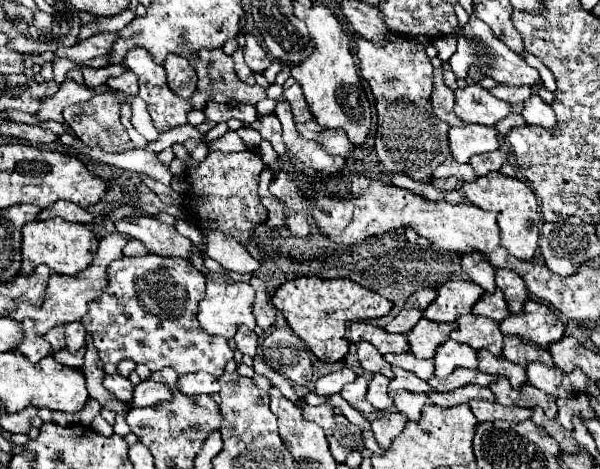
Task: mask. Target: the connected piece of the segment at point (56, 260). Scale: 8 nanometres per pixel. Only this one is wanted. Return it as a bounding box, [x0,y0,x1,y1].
[22,219,98,275]

